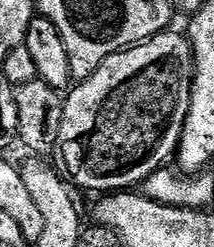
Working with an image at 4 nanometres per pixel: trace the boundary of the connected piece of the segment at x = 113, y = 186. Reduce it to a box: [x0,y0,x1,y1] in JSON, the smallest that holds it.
[57,33,194,192]

